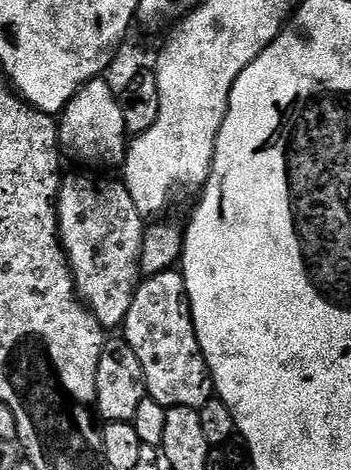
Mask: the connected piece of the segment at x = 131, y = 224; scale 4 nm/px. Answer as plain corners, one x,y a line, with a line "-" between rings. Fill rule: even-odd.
84,174
63,177
55,206
58,212
58,238
70,262
70,271
74,273
74,289
82,299
83,306
92,312
92,316
96,316
104,328
121,327
128,316
128,308
132,308
132,296
137,292
140,281
142,236
146,230
144,216
136,208
123,181

